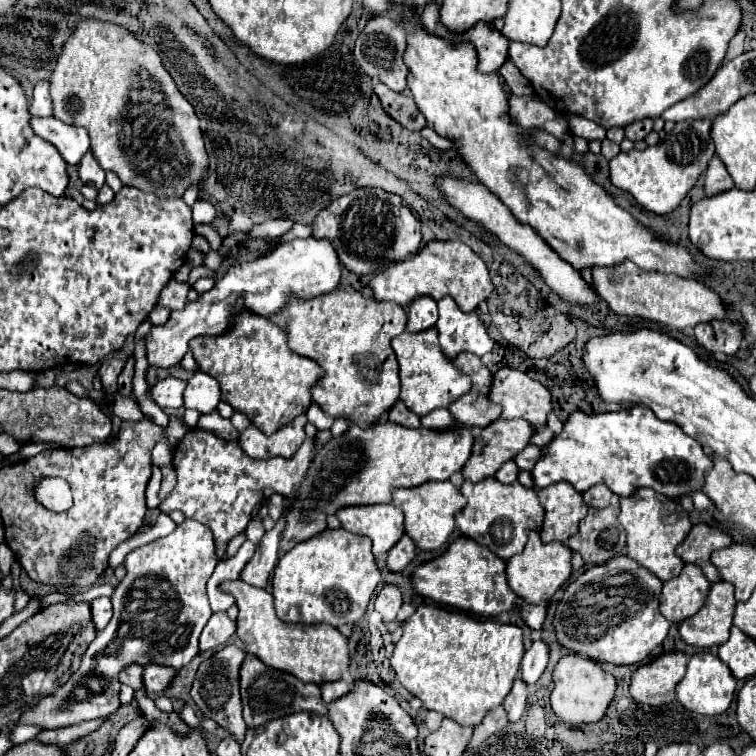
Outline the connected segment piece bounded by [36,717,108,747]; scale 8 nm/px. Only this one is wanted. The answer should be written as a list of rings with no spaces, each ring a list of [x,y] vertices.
[[[98,717],[98,719],[92,719],[92,721],[84,721],[84,723],[78,723],[78,725],[70,725],[70,727],[62,727],[62,729],[48,729],[48,731],[42,731],[36,739],[40,743],[56,743],[56,745],[70,745],[86,735],[90,735],[94,729],[98,729],[108,717]]]

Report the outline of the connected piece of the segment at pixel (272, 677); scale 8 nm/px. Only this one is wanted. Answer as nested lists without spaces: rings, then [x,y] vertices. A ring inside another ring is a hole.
[[[246,653],[246,661],[242,661],[242,669],[240,669],[240,697],[242,697],[244,721],[248,727],[258,727],[258,725],[264,725],[266,721],[286,717],[298,711],[310,711],[318,715],[328,713],[328,707],[322,701],[318,685],[302,683],[290,673],[270,669],[250,653]]]

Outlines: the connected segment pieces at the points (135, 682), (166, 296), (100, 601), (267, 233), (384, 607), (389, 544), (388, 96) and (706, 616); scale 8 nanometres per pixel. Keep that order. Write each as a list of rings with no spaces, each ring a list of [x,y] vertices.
[[[130,665],[130,667],[126,667],[126,669],[120,673],[120,681],[122,681],[124,685],[130,685],[134,691],[144,689],[144,685],[142,685],[142,673],[144,673],[142,667]]]
[[[170,281],[166,285],[166,289],[162,289],[158,305],[170,307],[170,309],[182,309],[186,305],[186,293],[190,291],[188,283],[178,283],[178,281]]]
[[[98,597],[92,601],[92,617],[98,631],[102,631],[112,617],[112,603],[108,597]]]
[[[270,221],[270,223],[262,223],[262,225],[254,225],[250,231],[248,231],[248,237],[250,239],[256,239],[256,237],[280,237],[284,231],[290,229],[292,223],[286,223],[286,221]]]
[[[386,585],[386,589],[390,589],[390,597],[378,597],[378,613],[382,615],[384,621],[394,621],[396,613],[402,605],[402,595],[398,591],[396,585]]]
[[[366,505],[366,507],[344,507],[336,513],[342,527],[350,533],[372,539],[372,553],[388,553],[398,539],[404,535],[404,517],[398,507],[388,505]]]
[[[378,79],[372,81],[372,87],[374,87],[374,93],[378,95],[378,99],[382,101],[382,107],[386,109],[386,113],[390,117],[394,117],[394,121],[398,121],[402,127],[406,127],[410,131],[420,131],[422,127],[428,125],[426,119],[420,115],[418,107],[414,105],[412,97],[406,97],[404,93],[390,91]]]
[[[728,581],[712,583],[706,605],[678,625],[682,639],[694,647],[714,647],[728,641],[734,617],[734,585]]]

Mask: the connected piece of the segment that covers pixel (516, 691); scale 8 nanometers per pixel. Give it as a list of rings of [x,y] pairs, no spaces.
[[[516,679],[512,691],[504,699],[504,709],[508,713],[508,721],[514,723],[514,721],[518,721],[522,717],[522,713],[526,711],[526,695],[528,695],[526,683],[520,681],[520,679]]]

